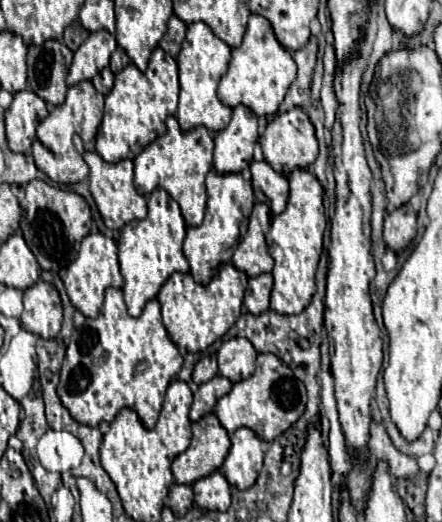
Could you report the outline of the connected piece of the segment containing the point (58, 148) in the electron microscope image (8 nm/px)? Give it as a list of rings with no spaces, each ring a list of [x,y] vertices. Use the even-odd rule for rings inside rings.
[[[81,81],[79,85],[69,87],[65,103],[51,107],[49,115],[39,123],[37,139],[55,155],[55,163],[39,163],[39,169],[49,173],[49,177],[55,183],[83,181],[87,177],[89,167],[83,161],[83,157],[77,153],[73,137],[79,135],[85,149],[93,151],[95,149],[95,133],[97,133],[97,127],[101,123],[101,117],[103,117],[103,95],[91,85],[91,81]]]

